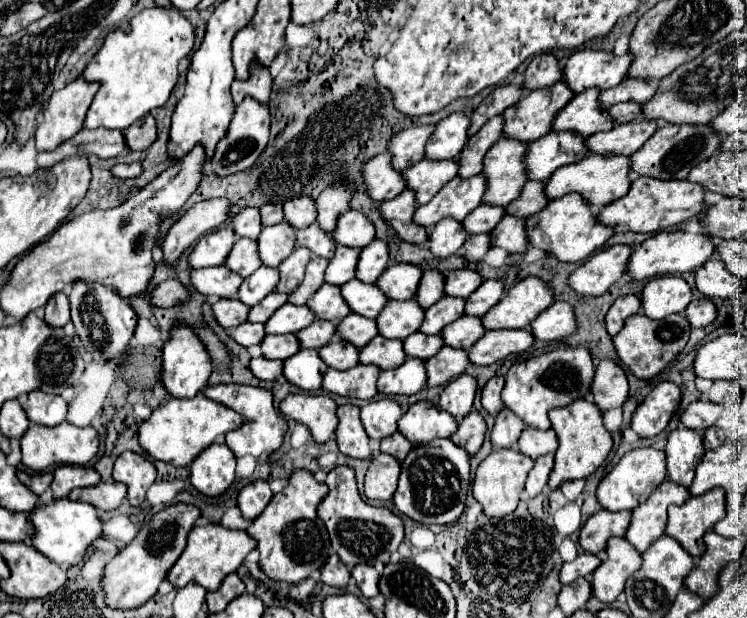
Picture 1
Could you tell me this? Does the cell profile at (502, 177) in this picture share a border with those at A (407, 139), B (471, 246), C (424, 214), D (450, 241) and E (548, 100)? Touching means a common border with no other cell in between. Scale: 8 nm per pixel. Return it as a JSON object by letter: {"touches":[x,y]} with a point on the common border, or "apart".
{"A":"apart","B":"apart","C":{"touches":[485,188]},"D":"apart","E":{"touches":[515,139]}}

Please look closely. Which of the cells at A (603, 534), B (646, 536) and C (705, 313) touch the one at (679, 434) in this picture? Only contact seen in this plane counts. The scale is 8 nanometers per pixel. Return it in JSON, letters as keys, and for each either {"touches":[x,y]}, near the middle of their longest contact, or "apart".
{"A":"apart","B":{"touches":[677,483]},"C":"apart"}

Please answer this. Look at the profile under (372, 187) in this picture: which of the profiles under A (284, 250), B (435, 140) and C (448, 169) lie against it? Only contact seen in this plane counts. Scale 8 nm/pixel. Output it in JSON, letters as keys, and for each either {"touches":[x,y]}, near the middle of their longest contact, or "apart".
{"A":"apart","B":"apart","C":{"touches":[403,179]}}

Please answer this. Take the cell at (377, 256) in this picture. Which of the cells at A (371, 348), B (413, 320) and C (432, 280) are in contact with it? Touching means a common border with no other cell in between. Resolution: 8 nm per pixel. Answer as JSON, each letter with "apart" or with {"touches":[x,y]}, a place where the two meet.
{"A":"apart","B":"apart","C":"apart"}

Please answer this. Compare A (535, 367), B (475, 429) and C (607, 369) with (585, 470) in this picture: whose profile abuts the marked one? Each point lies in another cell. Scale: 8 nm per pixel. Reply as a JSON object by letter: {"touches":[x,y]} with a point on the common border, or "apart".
{"A":{"touches":[563,406]},"B":"apart","C":{"touches":[596,405]}}

